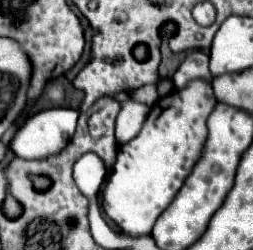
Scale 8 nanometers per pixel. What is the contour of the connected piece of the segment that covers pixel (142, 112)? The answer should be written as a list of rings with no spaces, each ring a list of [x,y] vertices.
[[[119,92],[115,95],[115,98],[123,104],[123,108],[117,116],[115,136],[117,136],[119,144],[125,144],[125,142],[133,140],[139,134],[145,118],[149,114],[149,106],[143,106],[143,104],[137,104],[137,102],[129,100],[127,92]]]

